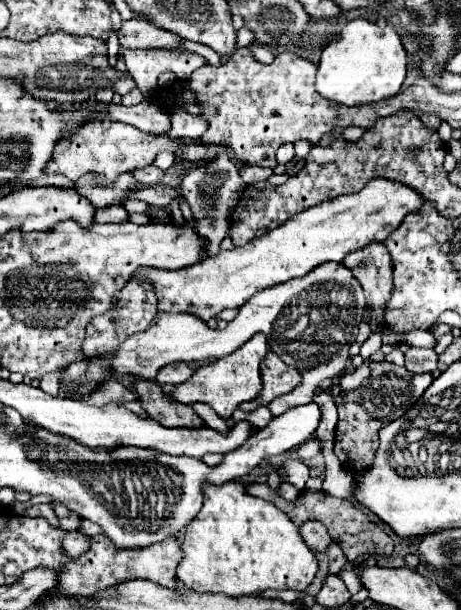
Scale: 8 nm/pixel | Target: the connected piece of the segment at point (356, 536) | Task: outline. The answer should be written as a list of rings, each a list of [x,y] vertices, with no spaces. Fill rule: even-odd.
[[[251,483],[251,485],[247,485],[245,493],[259,497],[259,499],[265,499],[265,501],[273,501],[273,505],[279,507],[281,511],[285,511],[295,525],[301,525],[307,519],[317,519],[319,523],[323,523],[327,527],[329,535],[341,543],[341,549],[345,551],[345,555],[351,563],[365,561],[367,557],[389,557],[393,553],[391,537],[379,525],[371,523],[367,519],[367,515],[361,511],[361,507],[357,507],[355,503],[351,503],[347,499],[337,499],[337,497],[331,497],[323,491],[315,491],[315,493],[303,491],[299,495],[297,503],[289,503],[289,501],[281,499],[273,489],[269,489],[267,483]]]

